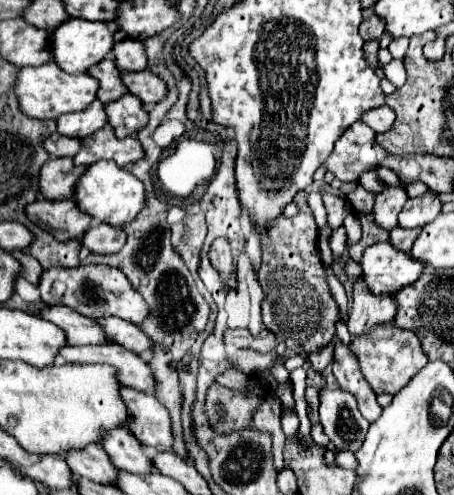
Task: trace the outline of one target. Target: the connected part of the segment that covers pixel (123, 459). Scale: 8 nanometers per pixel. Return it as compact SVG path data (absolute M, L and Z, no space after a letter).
M112 430L104 436L102 448L108 452L112 462L120 470L128 470L132 474L150 474L152 460L146 458L142 444L128 430Z

